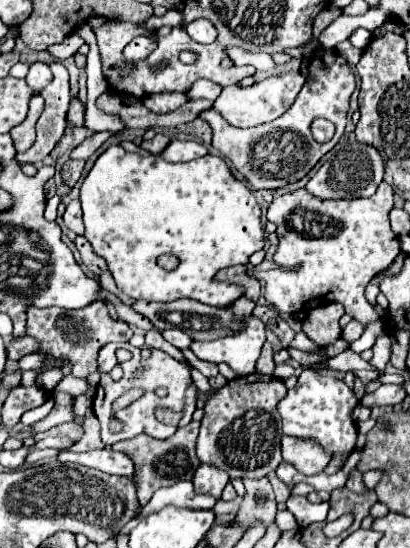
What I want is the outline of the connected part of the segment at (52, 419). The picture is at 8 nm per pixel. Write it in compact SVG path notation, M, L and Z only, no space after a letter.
M58 392L58 394L54 394L54 400L56 400L56 404L54 404L52 412L50 412L42 422L34 424L34 430L36 430L36 432L46 432L48 428L52 428L52 426L56 426L56 424L72 422L72 420L74 420L74 410L72 410L72 406L74 406L74 396L70 396L70 394L66 394L66 392Z

